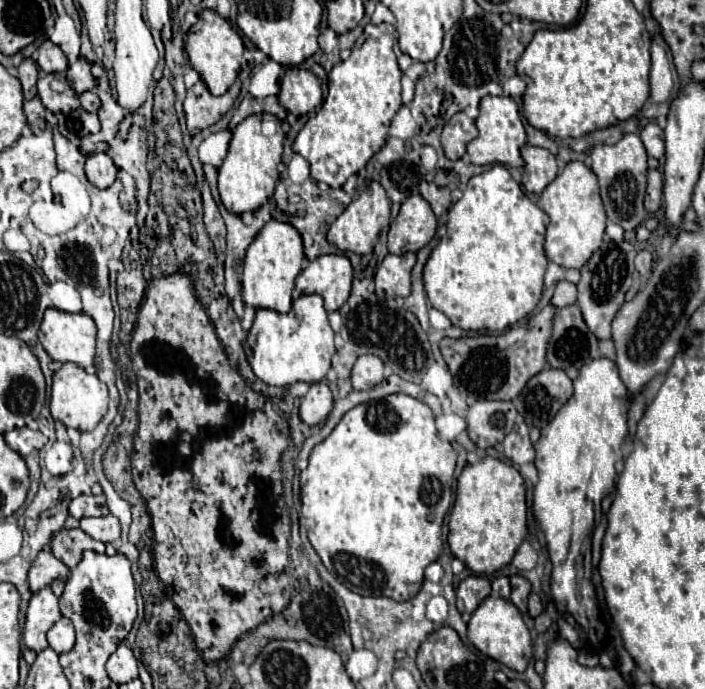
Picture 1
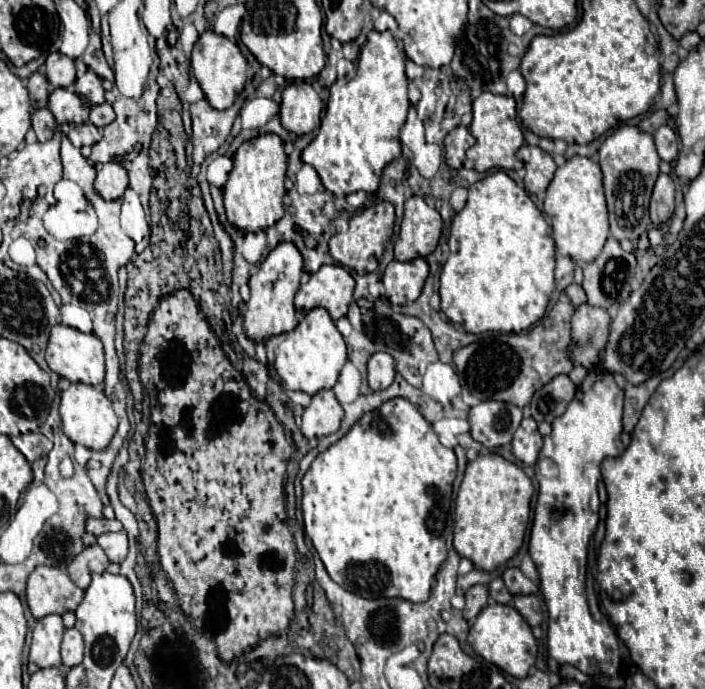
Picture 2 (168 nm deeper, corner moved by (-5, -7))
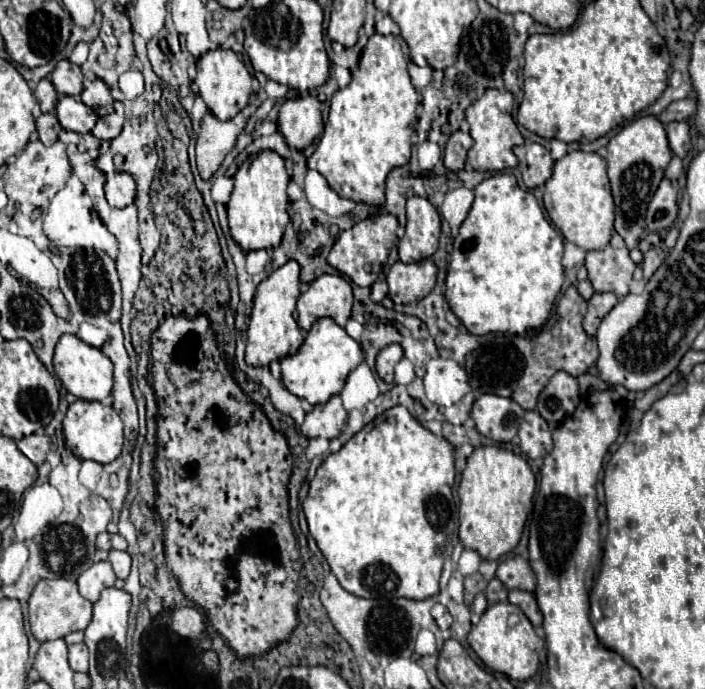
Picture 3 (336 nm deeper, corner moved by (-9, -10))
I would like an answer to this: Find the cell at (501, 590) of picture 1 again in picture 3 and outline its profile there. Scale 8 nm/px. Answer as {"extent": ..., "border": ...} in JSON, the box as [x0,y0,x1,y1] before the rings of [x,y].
{"extent":[485,578,507,604],"border":[[[493,578],[485,590],[487,602],[489,604],[497,604],[497,602],[507,602],[507,588],[503,588],[499,578]]]}

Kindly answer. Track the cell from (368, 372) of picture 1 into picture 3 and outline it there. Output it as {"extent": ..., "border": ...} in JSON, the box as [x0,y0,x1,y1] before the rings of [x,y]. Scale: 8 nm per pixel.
{"extent":[377,344,403,382],"border":[[[389,344],[387,348],[383,348],[377,354],[377,374],[385,380],[385,382],[393,382],[393,366],[403,358],[403,348],[399,348],[399,344]]]}

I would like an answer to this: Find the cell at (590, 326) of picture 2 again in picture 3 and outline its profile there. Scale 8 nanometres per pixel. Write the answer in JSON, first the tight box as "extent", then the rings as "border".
{"extent":[583,292,617,334],"border":[[[595,292],[589,300],[589,308],[587,308],[587,316],[583,320],[583,328],[587,330],[587,334],[595,334],[597,326],[601,324],[601,320],[609,314],[609,310],[617,304],[617,296],[613,292]]]}

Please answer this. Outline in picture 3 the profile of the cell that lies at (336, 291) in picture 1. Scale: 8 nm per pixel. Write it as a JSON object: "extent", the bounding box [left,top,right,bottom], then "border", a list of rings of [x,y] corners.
{"extent":[297,274,353,330],"border":[[[323,274],[313,280],[299,296],[297,302],[297,324],[303,330],[309,330],[311,324],[323,316],[333,318],[339,326],[345,326],[351,316],[353,292],[349,282],[337,274]]]}

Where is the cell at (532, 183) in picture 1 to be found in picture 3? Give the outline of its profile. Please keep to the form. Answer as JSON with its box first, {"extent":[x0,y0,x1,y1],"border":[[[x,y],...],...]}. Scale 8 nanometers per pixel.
{"extent":[513,142,553,188],"border":[[[529,142],[523,146],[515,146],[513,152],[515,152],[515,156],[521,158],[519,168],[521,168],[521,176],[523,176],[523,182],[527,188],[543,186],[551,178],[553,158],[547,148],[543,148],[541,144]]]}

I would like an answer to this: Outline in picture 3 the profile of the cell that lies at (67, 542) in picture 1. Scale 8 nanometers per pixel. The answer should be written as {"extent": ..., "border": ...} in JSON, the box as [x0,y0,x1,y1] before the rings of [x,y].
{"extent":[77,562,117,602],"border":[[[97,562],[79,576],[79,580],[77,580],[79,582],[79,594],[83,598],[87,598],[89,602],[95,602],[95,600],[99,600],[99,594],[103,592],[103,588],[113,586],[115,580],[117,580],[117,576],[115,576],[111,564],[109,562]]]}

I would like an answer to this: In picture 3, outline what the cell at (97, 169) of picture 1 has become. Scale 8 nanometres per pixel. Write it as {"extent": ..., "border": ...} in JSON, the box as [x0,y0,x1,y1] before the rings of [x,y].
{"extent":[105,172,135,208],"border":[[[125,172],[111,174],[107,178],[107,184],[105,184],[105,196],[113,208],[125,208],[125,206],[133,204],[135,202],[135,180],[133,180],[133,176],[129,176]]]}

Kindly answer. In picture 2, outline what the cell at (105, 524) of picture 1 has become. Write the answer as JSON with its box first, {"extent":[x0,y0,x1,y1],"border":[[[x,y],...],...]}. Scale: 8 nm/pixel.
{"extent":[97,531,127,563],"border":[[[107,531],[97,537],[97,543],[107,553],[109,561],[123,563],[123,559],[127,557],[127,533],[125,531],[117,531],[117,533]]]}

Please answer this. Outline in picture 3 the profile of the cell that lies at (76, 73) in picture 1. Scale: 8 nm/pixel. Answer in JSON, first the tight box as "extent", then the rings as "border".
{"extent":[81,80,113,116],"border":[[[93,80],[85,84],[85,90],[81,94],[81,100],[97,114],[97,116],[107,116],[113,112],[113,98],[109,94],[109,88],[103,80]]]}

